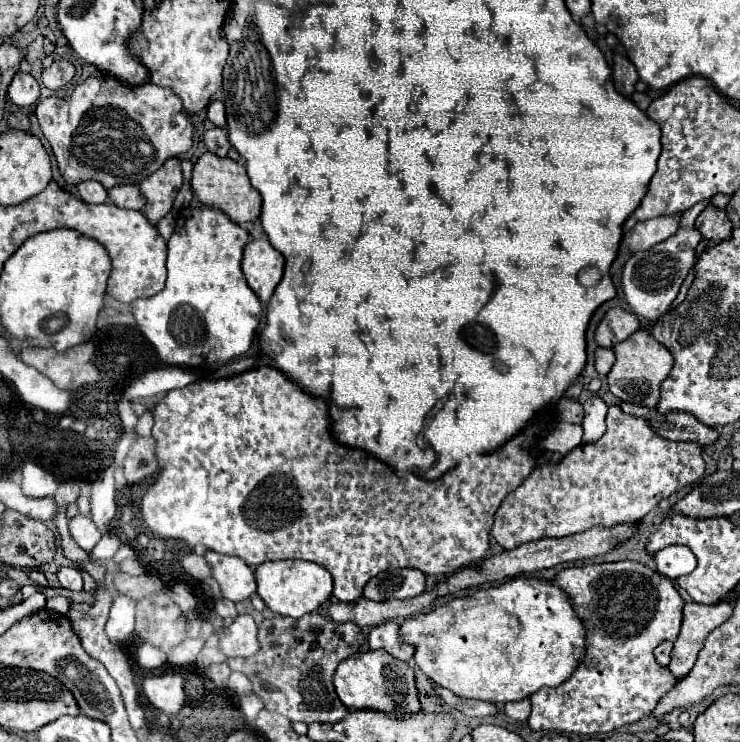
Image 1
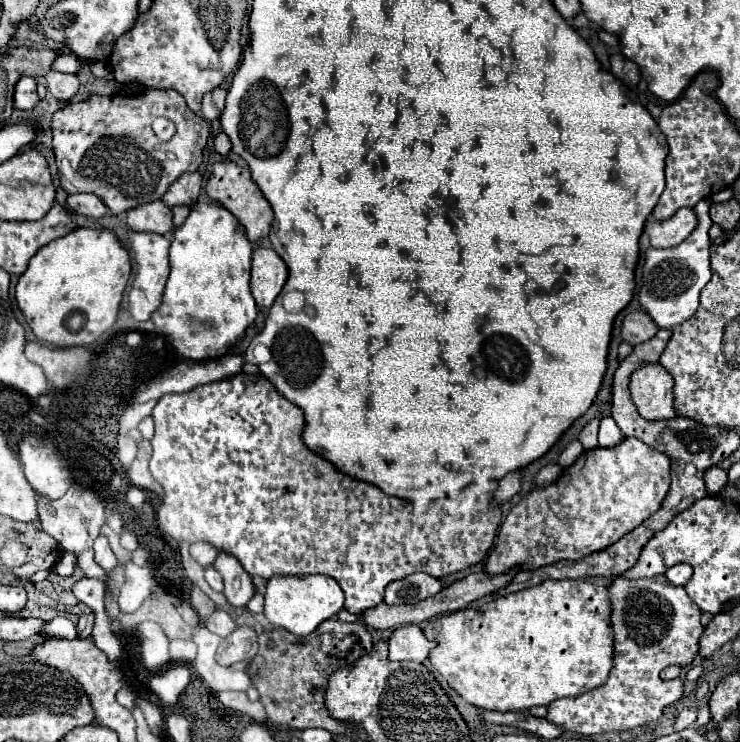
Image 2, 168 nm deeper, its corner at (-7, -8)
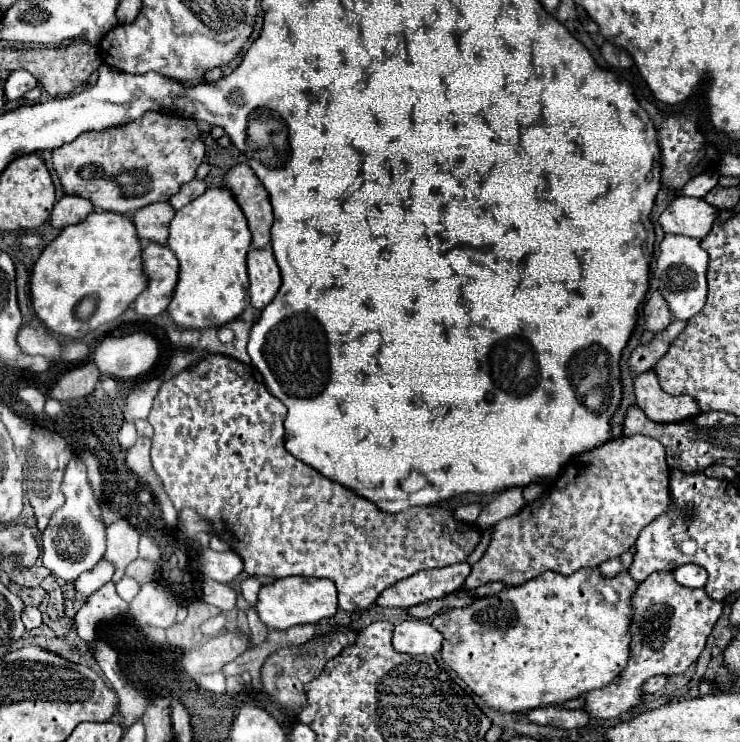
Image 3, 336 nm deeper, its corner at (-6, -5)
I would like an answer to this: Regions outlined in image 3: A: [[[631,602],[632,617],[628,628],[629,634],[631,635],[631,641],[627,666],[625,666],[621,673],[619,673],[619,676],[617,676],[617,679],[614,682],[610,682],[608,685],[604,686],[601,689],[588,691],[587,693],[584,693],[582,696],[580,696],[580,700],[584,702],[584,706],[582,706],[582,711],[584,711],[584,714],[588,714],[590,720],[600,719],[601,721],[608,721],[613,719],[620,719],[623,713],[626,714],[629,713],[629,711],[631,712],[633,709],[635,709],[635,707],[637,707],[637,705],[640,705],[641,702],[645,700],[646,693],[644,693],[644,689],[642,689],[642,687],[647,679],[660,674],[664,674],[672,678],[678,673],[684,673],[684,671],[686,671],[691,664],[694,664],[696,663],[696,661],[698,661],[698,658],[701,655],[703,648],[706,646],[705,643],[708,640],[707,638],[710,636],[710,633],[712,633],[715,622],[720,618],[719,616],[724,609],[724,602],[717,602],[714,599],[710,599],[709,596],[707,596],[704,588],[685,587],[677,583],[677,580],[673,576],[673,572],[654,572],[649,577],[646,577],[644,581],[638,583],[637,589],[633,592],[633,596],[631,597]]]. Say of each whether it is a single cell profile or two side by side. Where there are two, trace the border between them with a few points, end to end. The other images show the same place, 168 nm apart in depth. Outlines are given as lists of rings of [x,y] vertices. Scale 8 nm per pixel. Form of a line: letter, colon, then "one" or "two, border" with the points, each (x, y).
A: one

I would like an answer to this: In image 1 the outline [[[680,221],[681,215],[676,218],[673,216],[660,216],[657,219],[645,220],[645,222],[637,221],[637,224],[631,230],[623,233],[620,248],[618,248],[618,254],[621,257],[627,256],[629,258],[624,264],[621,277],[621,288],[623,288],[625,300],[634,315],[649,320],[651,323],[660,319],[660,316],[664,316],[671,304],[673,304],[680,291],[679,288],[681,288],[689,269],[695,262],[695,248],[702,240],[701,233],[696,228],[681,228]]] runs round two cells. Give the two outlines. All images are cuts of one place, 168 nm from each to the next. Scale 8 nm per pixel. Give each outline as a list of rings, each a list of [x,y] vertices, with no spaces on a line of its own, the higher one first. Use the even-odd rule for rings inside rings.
[[[681,215],[676,218],[660,216],[657,219],[645,220],[645,222],[637,221],[631,230],[623,233],[618,254],[621,257],[630,258],[637,252],[644,252],[648,248],[652,248],[677,233],[680,221]]]
[[[680,227],[677,233],[667,240],[630,256],[622,271],[621,288],[634,315],[654,323],[668,312],[695,262],[695,248],[701,240],[701,233],[696,228]]]

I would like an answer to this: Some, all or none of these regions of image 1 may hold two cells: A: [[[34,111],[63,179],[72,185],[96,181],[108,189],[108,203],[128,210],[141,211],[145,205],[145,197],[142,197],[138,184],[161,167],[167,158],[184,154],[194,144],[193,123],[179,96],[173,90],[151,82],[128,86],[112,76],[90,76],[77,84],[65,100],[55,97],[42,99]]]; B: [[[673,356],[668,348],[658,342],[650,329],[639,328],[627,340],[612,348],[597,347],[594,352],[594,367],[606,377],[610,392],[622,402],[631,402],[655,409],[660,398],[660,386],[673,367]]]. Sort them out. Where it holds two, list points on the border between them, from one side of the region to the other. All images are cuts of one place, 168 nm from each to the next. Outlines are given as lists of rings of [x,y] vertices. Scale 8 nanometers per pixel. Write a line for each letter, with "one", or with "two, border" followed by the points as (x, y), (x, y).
A: two, border (137, 186), (134, 183), (125, 182), (112, 185), (108, 189)
B: two, border (612, 348), (614, 361), (606, 377)

